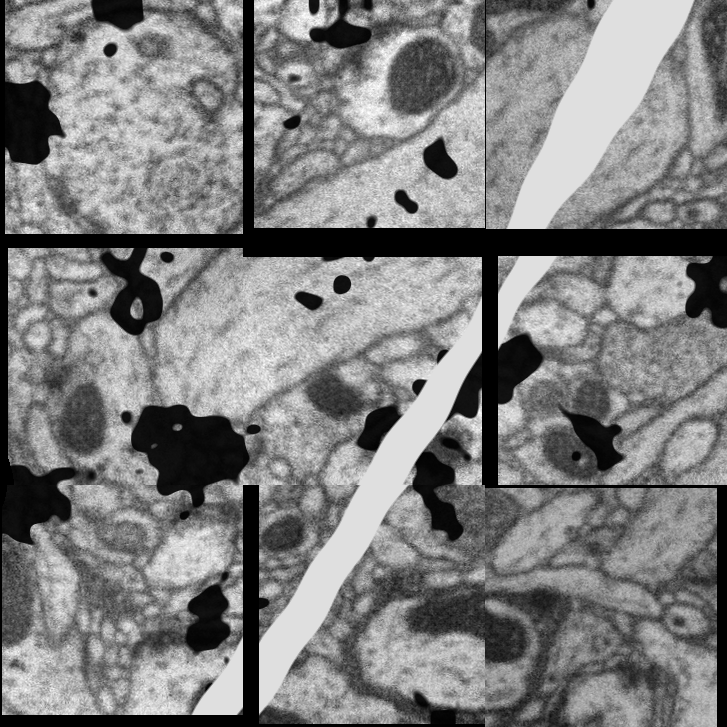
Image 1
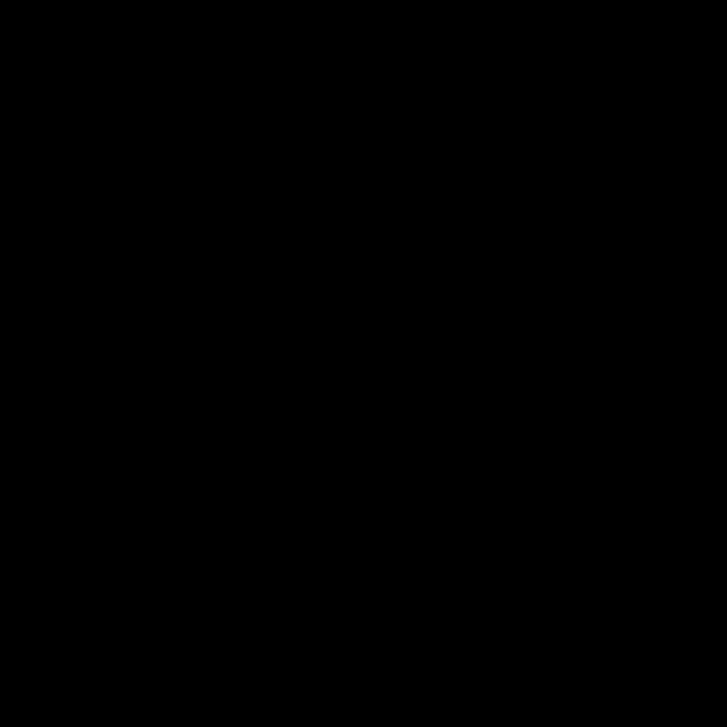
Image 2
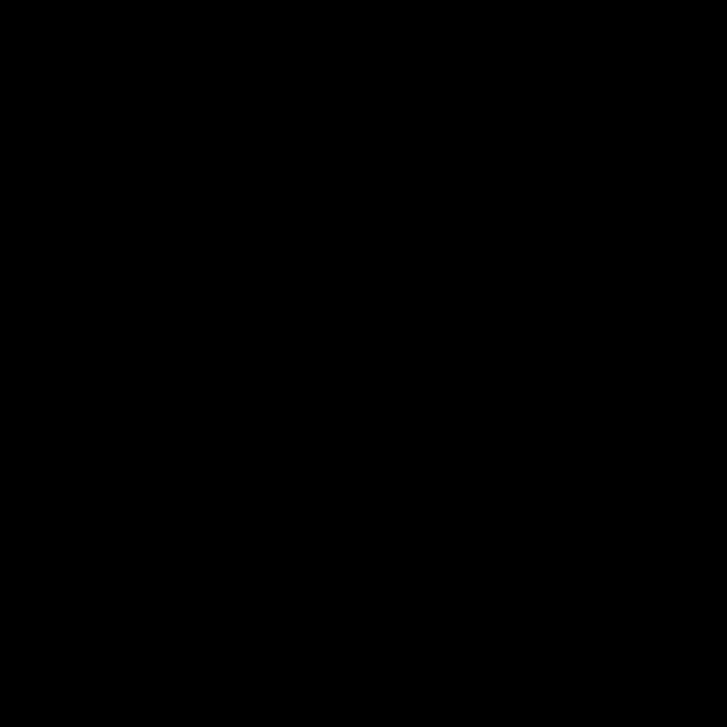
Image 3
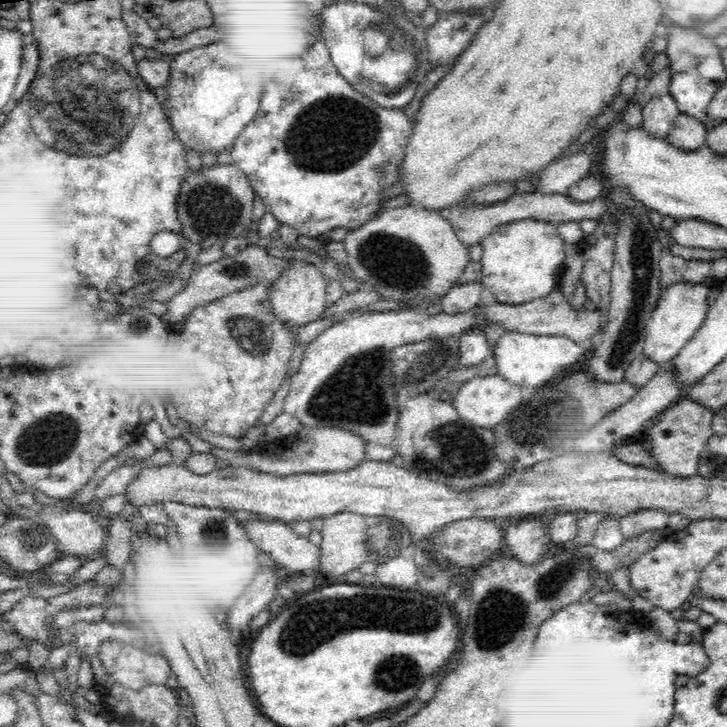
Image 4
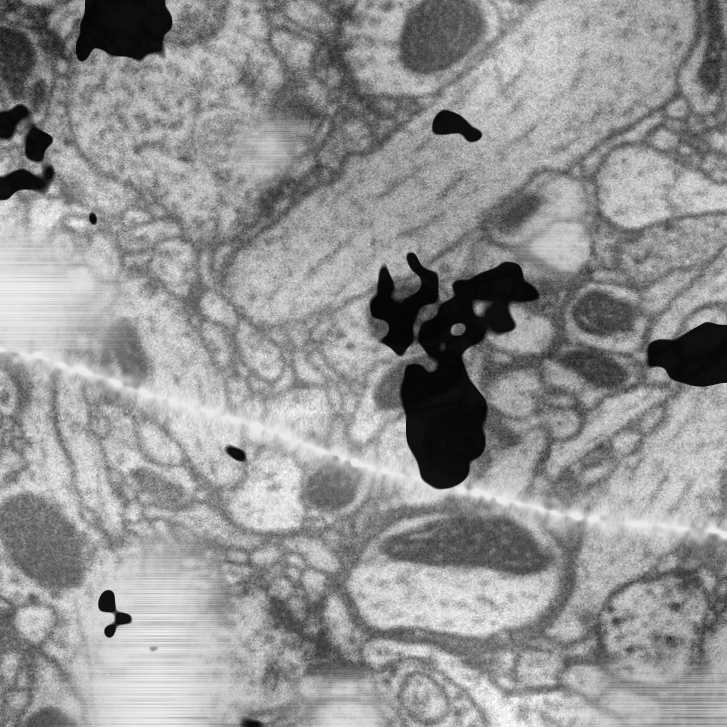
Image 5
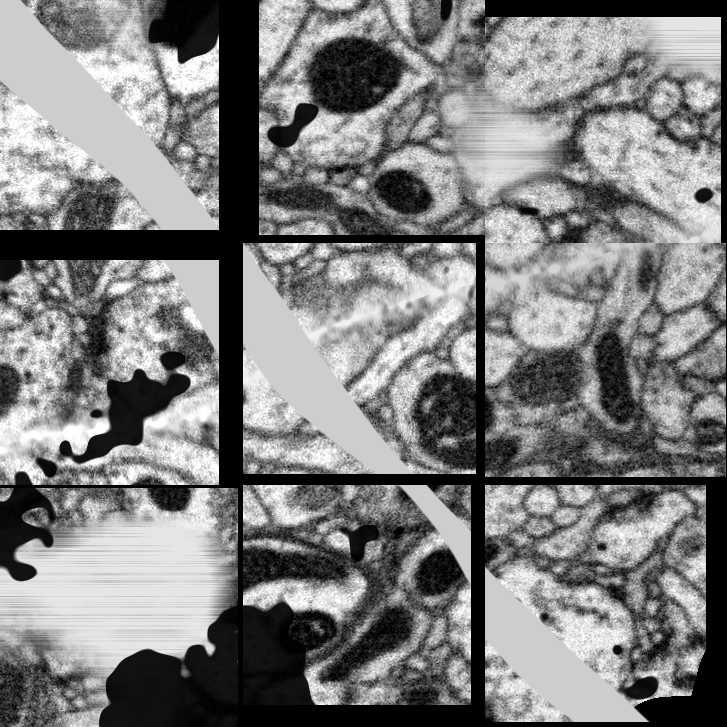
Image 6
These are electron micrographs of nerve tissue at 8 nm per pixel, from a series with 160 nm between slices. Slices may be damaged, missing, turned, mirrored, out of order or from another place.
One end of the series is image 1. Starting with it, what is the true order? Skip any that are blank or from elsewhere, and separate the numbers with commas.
1, 5, 4, 6

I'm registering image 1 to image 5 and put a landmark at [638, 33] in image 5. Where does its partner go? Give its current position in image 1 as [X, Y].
[644, 110]

